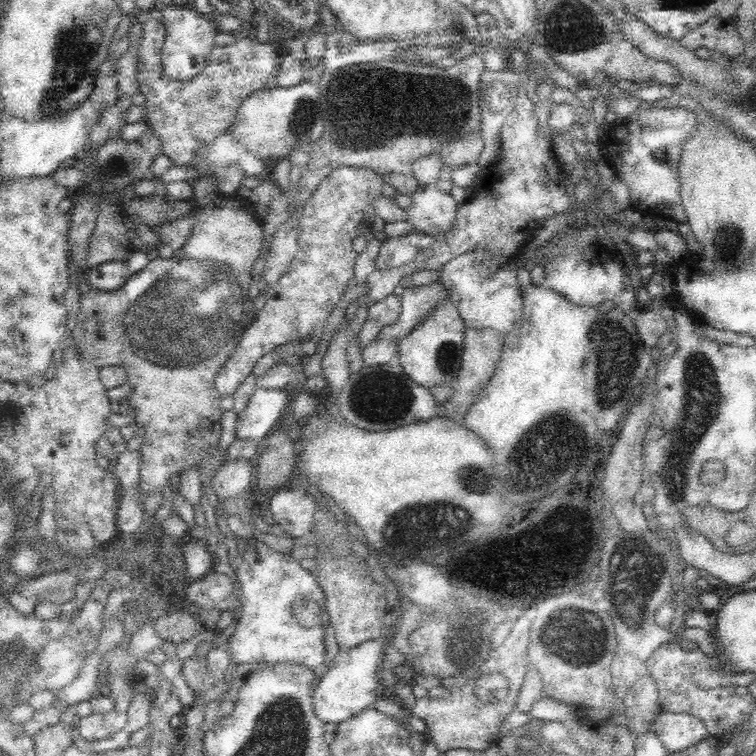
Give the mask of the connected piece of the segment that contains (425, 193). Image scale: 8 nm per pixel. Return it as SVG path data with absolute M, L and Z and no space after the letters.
M431 185L420 187L411 198L412 206L407 210L408 221L416 233L437 237L455 226L459 205L450 193L441 192Z

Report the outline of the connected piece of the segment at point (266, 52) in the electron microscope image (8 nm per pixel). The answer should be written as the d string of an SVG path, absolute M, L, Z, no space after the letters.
M149 17L142 26L136 85L146 96L142 104L146 108L145 122L153 135L158 137L162 155L172 160L175 166L190 165L208 174L212 170L206 159L208 146L228 131L236 110L252 92L268 88L266 80L272 78L278 69L279 56L276 49L268 43L257 41L248 30L244 35L237 36L233 44L222 47L216 45L200 74L188 80L176 81L163 73L161 48L166 31L162 21Z

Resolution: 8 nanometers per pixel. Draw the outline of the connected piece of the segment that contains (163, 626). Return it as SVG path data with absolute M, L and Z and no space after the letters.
M186 610L174 611L172 614L165 612L163 616L155 619L155 630L164 641L175 646L192 639L199 633L204 634L204 627L196 620L194 614Z

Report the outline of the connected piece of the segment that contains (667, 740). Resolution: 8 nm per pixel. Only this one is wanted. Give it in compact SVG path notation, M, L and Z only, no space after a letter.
M658 711L652 730L658 735L668 753L686 750L701 740L711 738L700 718L685 712L674 714Z

